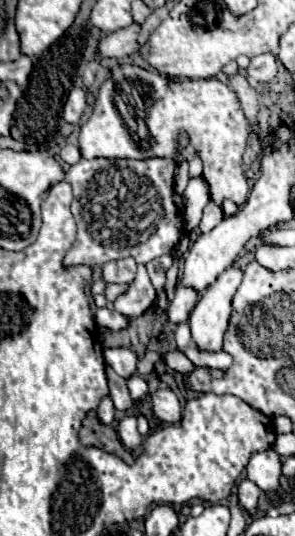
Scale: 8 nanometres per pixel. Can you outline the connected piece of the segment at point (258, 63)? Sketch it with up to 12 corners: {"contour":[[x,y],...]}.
{"contour":[[273,53],[253,57],[247,75],[259,83],[277,73]]}

